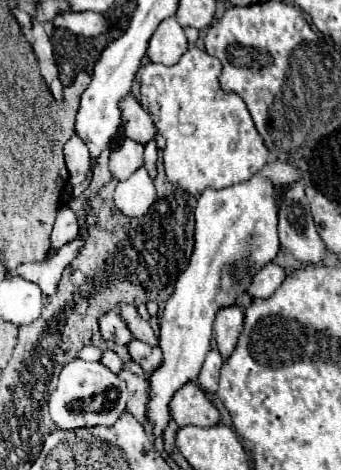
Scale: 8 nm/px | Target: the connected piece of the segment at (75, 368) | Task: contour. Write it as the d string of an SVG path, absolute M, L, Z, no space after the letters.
M73 360L59 374L57 388L49 398L49 414L55 428L59 430L75 430L87 426L111 428L125 412L125 402L127 402L127 386L117 374L101 366L99 362Z

